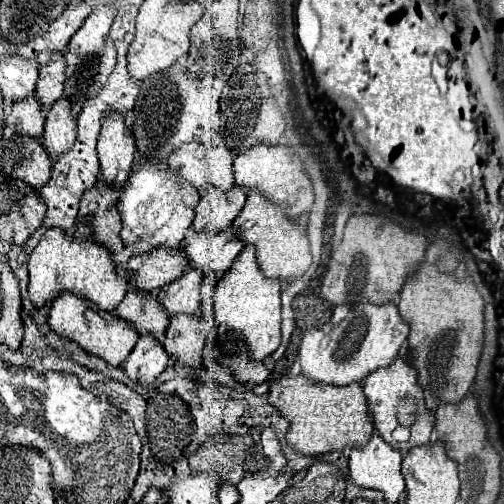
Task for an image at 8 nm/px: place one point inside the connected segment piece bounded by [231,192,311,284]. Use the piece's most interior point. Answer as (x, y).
(281, 246)

